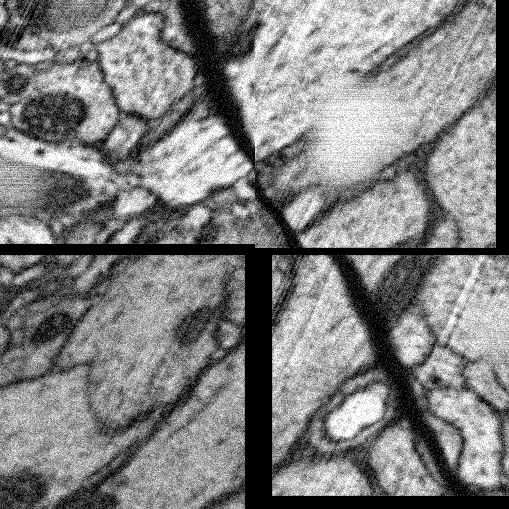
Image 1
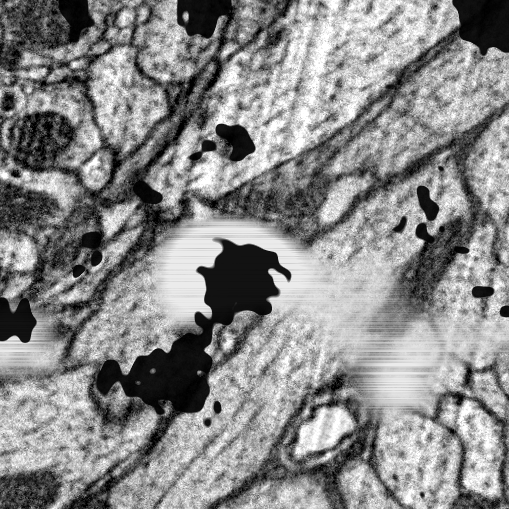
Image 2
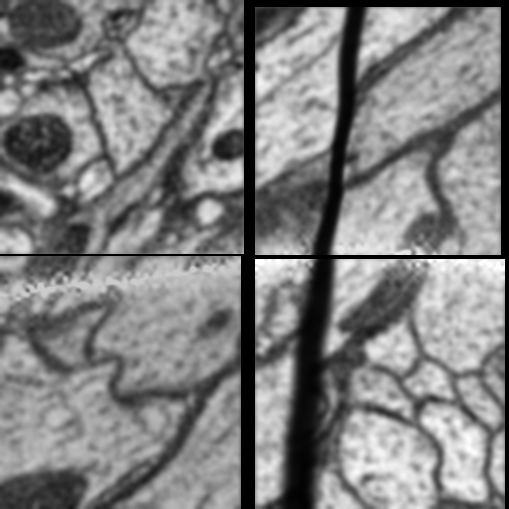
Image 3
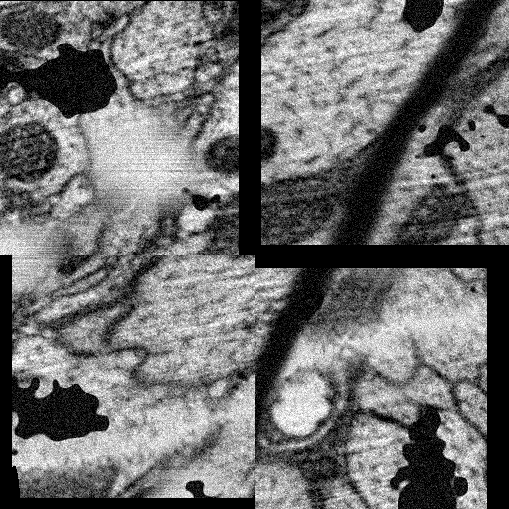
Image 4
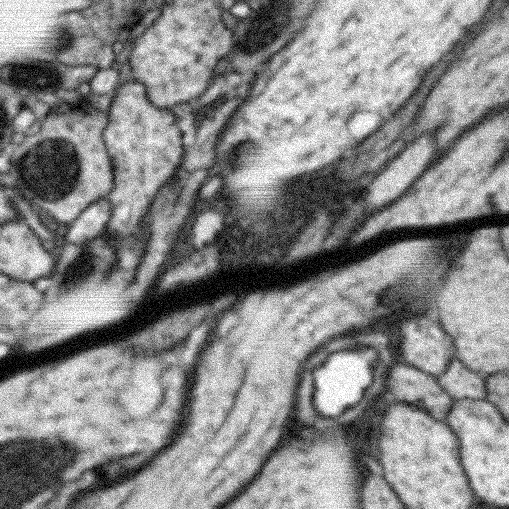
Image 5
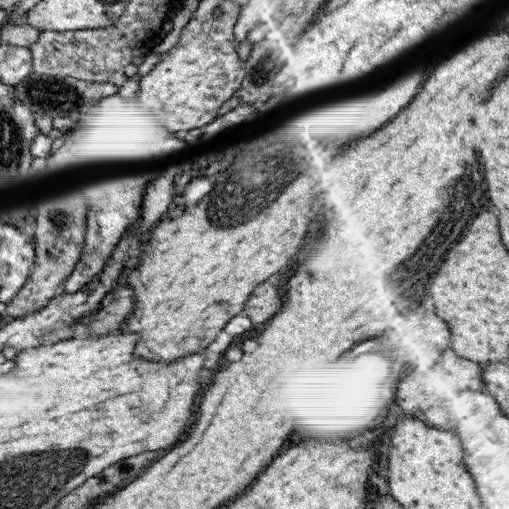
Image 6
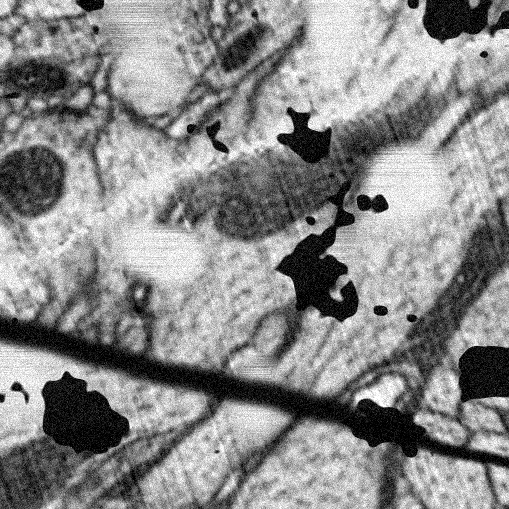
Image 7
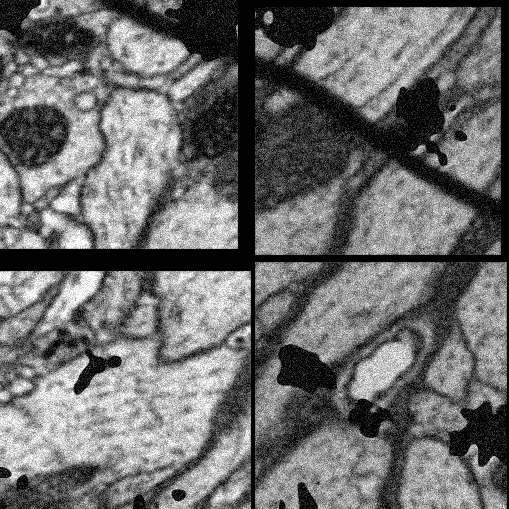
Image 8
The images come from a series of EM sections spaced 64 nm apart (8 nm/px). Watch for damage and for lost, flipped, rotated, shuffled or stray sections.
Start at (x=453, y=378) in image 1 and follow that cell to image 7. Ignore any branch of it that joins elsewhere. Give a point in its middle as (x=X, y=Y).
(x=480, y=418)

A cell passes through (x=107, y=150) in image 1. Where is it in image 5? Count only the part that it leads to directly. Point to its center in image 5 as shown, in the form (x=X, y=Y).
(x=94, y=218)

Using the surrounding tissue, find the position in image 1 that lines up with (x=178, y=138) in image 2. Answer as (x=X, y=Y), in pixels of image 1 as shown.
(x=204, y=114)

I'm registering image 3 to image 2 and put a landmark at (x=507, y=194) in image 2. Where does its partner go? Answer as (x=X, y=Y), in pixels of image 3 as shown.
(x=472, y=199)

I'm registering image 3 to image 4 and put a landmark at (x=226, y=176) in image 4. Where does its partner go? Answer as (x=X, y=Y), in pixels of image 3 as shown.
(x=232, y=165)

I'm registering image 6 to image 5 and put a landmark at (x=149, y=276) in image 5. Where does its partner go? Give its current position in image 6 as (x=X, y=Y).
(x=134, y=233)

